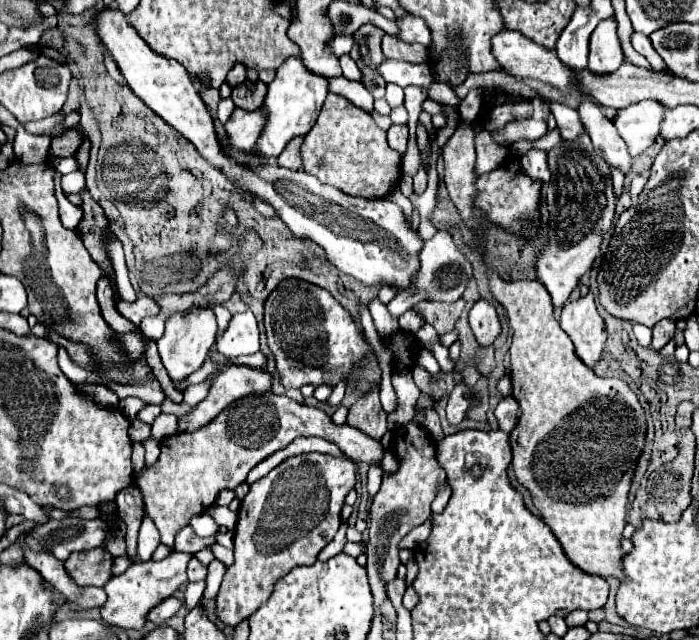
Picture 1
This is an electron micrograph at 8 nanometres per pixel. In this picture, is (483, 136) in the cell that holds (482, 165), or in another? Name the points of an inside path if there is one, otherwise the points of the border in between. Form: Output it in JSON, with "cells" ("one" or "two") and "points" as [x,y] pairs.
{"cells":"one","points":[[482,159]]}

